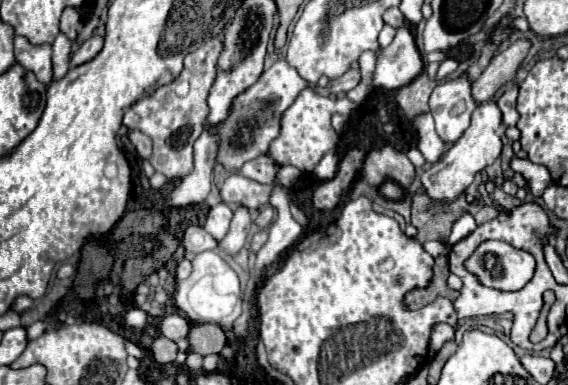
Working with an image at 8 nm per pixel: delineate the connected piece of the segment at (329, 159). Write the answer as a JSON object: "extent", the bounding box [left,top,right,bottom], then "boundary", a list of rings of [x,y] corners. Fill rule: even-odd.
{"extent":[314,152,338,180],"boundary":[[[328,152],[322,160],[320,160],[320,164],[314,168],[314,176],[318,178],[318,180],[330,180],[334,174],[336,174],[336,168],[338,168],[338,154],[336,152]]]}

